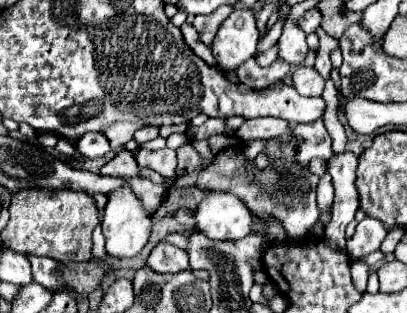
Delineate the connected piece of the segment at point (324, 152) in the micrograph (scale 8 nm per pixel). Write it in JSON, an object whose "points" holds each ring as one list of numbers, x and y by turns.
{"points":[[314,120,308,124,296,124,294,136,298,138,296,160,300,164,308,164,312,158,332,158,332,138,322,120]]}

